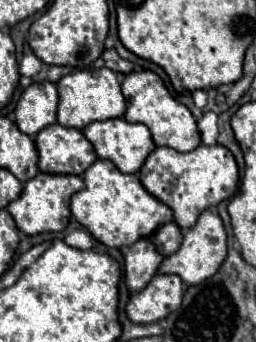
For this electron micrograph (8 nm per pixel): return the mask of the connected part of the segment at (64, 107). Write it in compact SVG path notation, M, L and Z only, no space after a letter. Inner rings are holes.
M92 68L92 70L78 70L58 80L58 124L64 128L78 128L82 130L90 122L96 120L110 120L120 118L126 110L124 96L120 92L120 82L116 72L108 68Z

